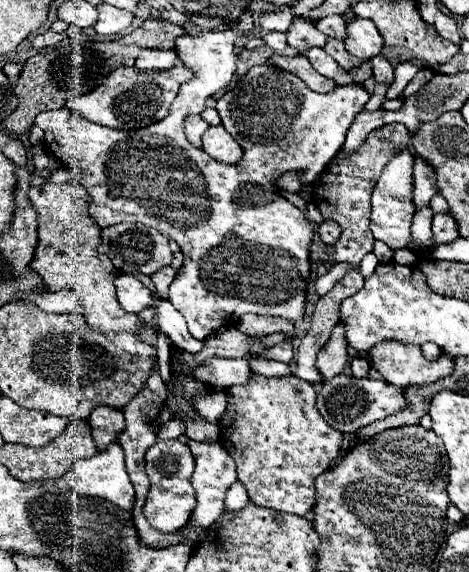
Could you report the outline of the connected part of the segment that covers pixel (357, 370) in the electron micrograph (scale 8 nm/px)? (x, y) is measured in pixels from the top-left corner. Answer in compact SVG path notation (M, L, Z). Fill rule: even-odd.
M357 356L357 358L351 360L351 372L353 372L355 378L367 378L369 376L369 370L371 370L371 364L369 364L367 358Z

